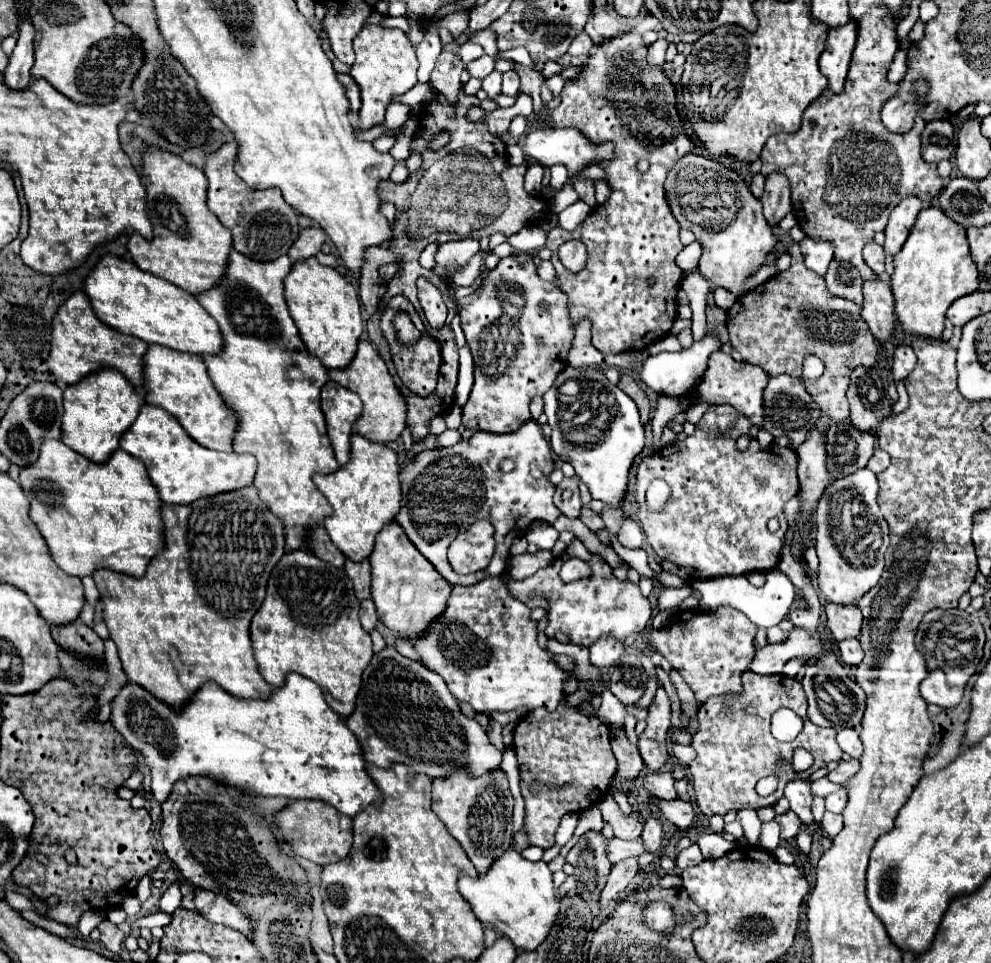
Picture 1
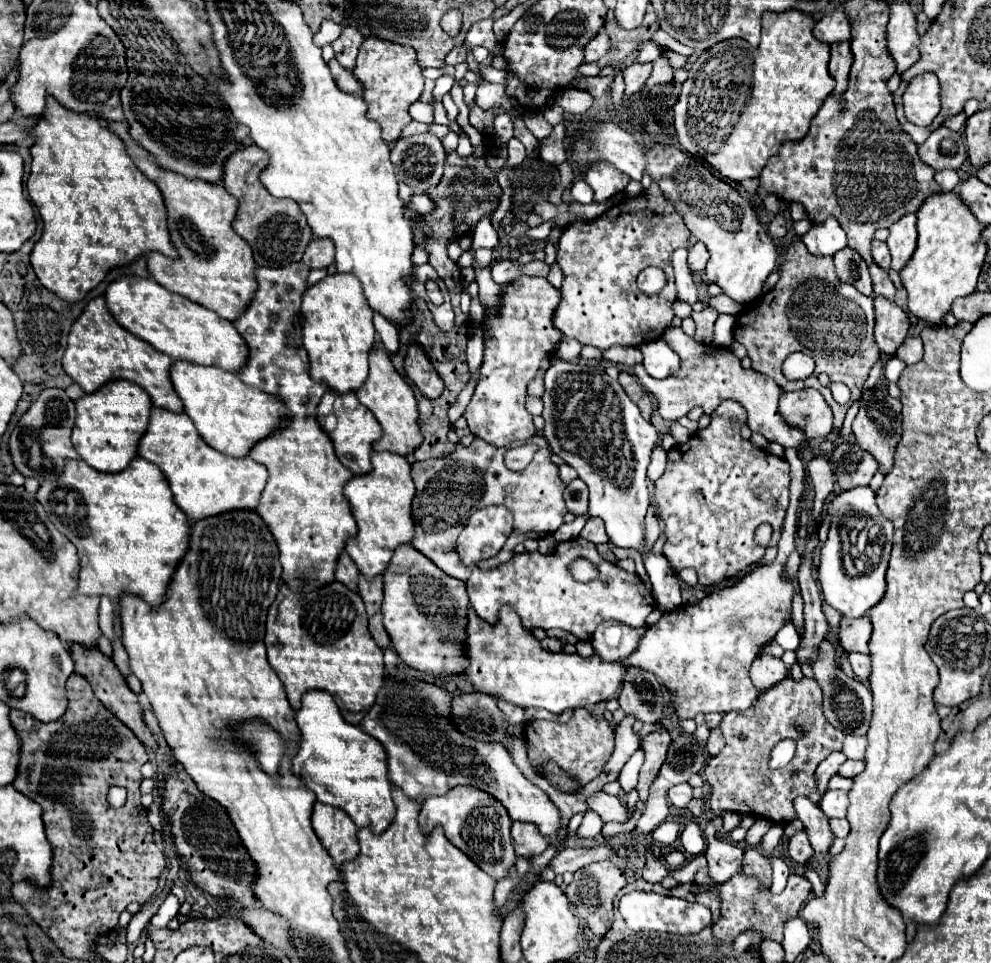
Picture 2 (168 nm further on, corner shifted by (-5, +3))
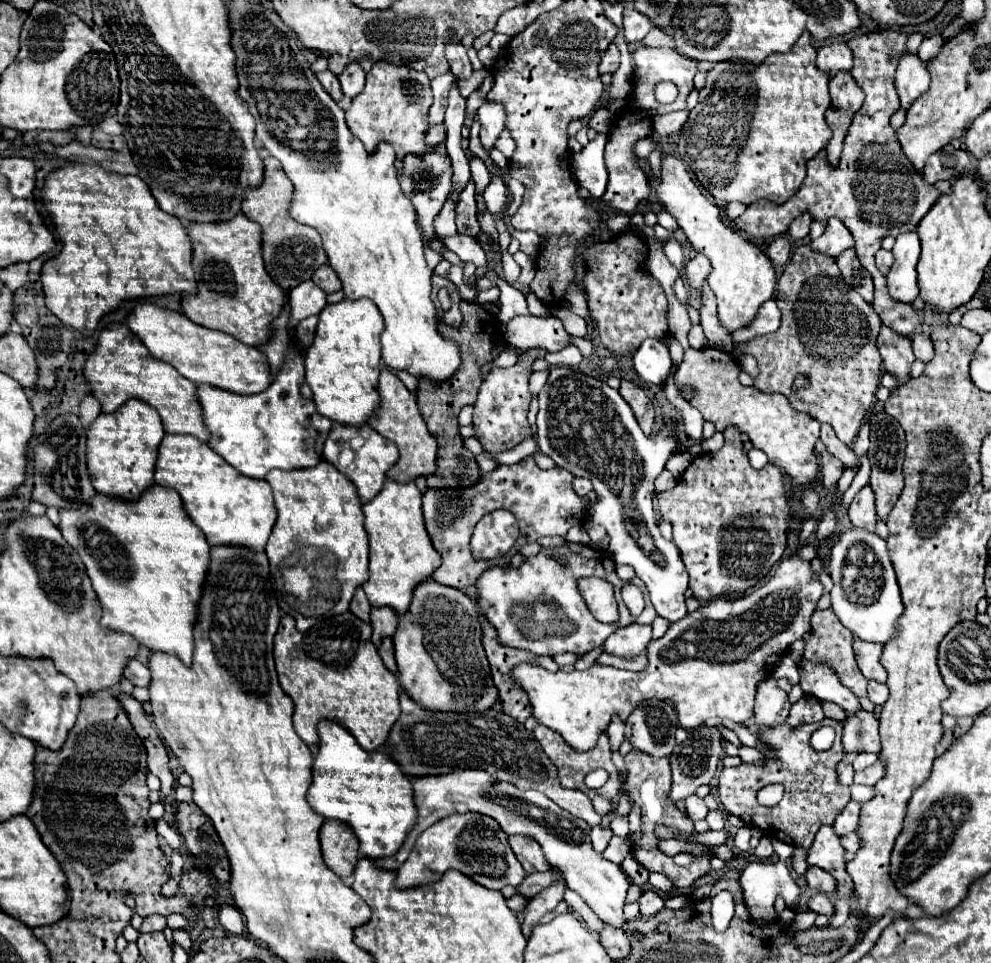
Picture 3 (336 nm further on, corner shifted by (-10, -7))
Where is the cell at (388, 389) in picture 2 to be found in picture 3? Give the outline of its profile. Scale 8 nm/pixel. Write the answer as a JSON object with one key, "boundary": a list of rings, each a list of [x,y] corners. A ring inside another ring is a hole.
{"boundary":[[[383,370],[379,376],[379,396],[381,396],[381,400],[379,400],[377,410],[369,416],[369,426],[373,430],[377,430],[381,436],[385,436],[387,440],[395,442],[399,448],[399,460],[387,472],[389,478],[393,478],[397,482],[411,482],[417,476],[433,474],[435,472],[437,442],[429,434],[429,430],[419,414],[415,394],[409,392],[405,388],[405,384],[391,370]]]}

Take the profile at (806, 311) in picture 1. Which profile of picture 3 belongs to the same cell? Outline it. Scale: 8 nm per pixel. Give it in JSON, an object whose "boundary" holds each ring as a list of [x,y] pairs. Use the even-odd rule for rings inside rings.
{"boundary":[[[799,246],[785,266],[777,284],[777,306],[781,310],[781,326],[777,328],[777,332],[755,336],[745,344],[735,346],[735,350],[739,350],[741,354],[751,354],[759,362],[755,388],[761,392],[785,394],[795,410],[811,414],[819,422],[831,424],[837,438],[845,444],[851,444],[859,434],[863,418],[879,388],[881,356],[877,350],[877,334],[881,328],[881,318],[875,314],[871,304],[867,304],[853,288],[849,288],[841,280],[835,258],[815,252],[811,250],[811,246]],[[795,374],[807,374],[811,386],[805,390],[793,390],[791,382]]]}

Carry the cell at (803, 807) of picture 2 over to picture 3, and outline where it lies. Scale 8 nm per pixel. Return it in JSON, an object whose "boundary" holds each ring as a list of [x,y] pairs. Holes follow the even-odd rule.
{"boundary":[[[821,826],[813,846],[809,848],[809,864],[823,868],[837,880],[839,898],[835,902],[835,914],[831,918],[831,926],[841,926],[849,918],[849,894],[853,892],[853,882],[845,870],[845,848],[839,842],[839,836],[831,826]]]}

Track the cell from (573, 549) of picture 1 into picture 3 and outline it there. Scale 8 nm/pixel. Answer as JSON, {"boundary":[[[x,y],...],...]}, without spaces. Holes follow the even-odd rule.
{"boundary":[[[565,542],[555,552],[551,548],[541,548],[537,556],[529,556],[521,568],[491,568],[487,570],[473,588],[473,602],[477,610],[489,620],[489,624],[497,630],[497,640],[509,648],[529,650],[533,654],[561,654],[561,652],[573,652],[577,656],[597,648],[603,644],[603,640],[613,634],[621,626],[629,626],[633,622],[637,624],[651,624],[657,616],[651,600],[647,598],[645,584],[635,578],[635,586],[639,586],[645,594],[645,610],[639,618],[633,618],[627,610],[627,606],[621,600],[621,586],[623,582],[615,574],[613,560],[591,546],[583,544],[569,544]],[[559,558],[565,558],[565,562],[559,562]],[[597,576],[613,584],[615,598],[619,604],[619,622],[615,624],[601,624],[595,616],[591,616],[585,600],[581,598],[581,592],[577,588],[577,580]],[[549,606],[555,606],[559,612],[547,610]],[[535,626],[543,630],[543,638],[535,638]]]}

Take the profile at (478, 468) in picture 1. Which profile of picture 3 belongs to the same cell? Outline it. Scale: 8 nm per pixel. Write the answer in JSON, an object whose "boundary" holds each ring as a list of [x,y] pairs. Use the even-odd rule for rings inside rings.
{"boundary":[[[533,456],[523,458],[513,466],[497,466],[491,474],[481,476],[477,484],[469,488],[427,488],[423,494],[423,516],[429,538],[435,550],[441,554],[441,566],[433,572],[433,580],[445,586],[453,586],[459,590],[469,590],[477,578],[495,566],[509,566],[511,556],[525,544],[537,542],[543,536],[565,536],[573,524],[581,522],[581,514],[585,520],[585,508],[581,498],[571,488],[573,474],[563,468],[541,470]],[[497,508],[509,510],[519,520],[521,536],[513,550],[491,562],[475,560],[469,554],[469,538],[473,534],[475,524],[487,514]]]}

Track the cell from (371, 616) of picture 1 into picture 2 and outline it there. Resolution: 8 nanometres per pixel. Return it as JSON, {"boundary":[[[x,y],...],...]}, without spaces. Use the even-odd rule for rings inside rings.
{"boundary":[[[376,614],[376,616],[370,618],[370,634],[372,634],[372,638],[376,640],[376,644],[378,644],[382,650],[390,648],[388,632],[386,632],[384,626],[382,626],[382,614]]]}

